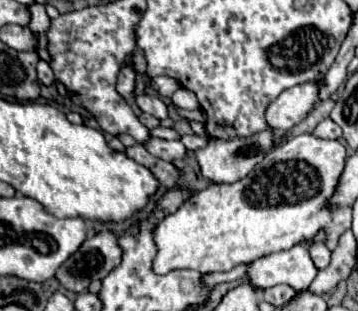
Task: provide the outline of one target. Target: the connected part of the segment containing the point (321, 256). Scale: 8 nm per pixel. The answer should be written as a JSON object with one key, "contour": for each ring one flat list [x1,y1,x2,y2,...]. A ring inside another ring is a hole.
{"contour":[[313,243,309,251,311,251,311,259,313,259,313,263,315,263,317,269,325,269,329,265,331,251,323,243]]}

